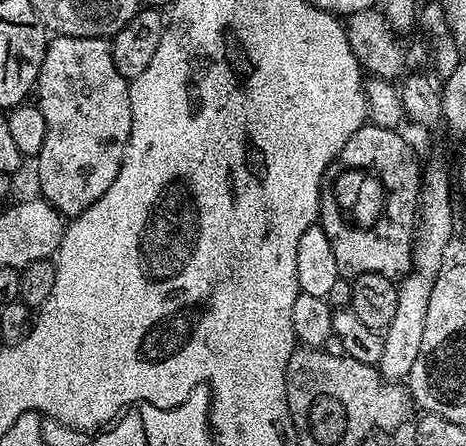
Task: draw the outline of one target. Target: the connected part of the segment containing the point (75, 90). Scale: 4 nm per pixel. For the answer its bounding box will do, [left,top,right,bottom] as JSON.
[36,36,132,219]

